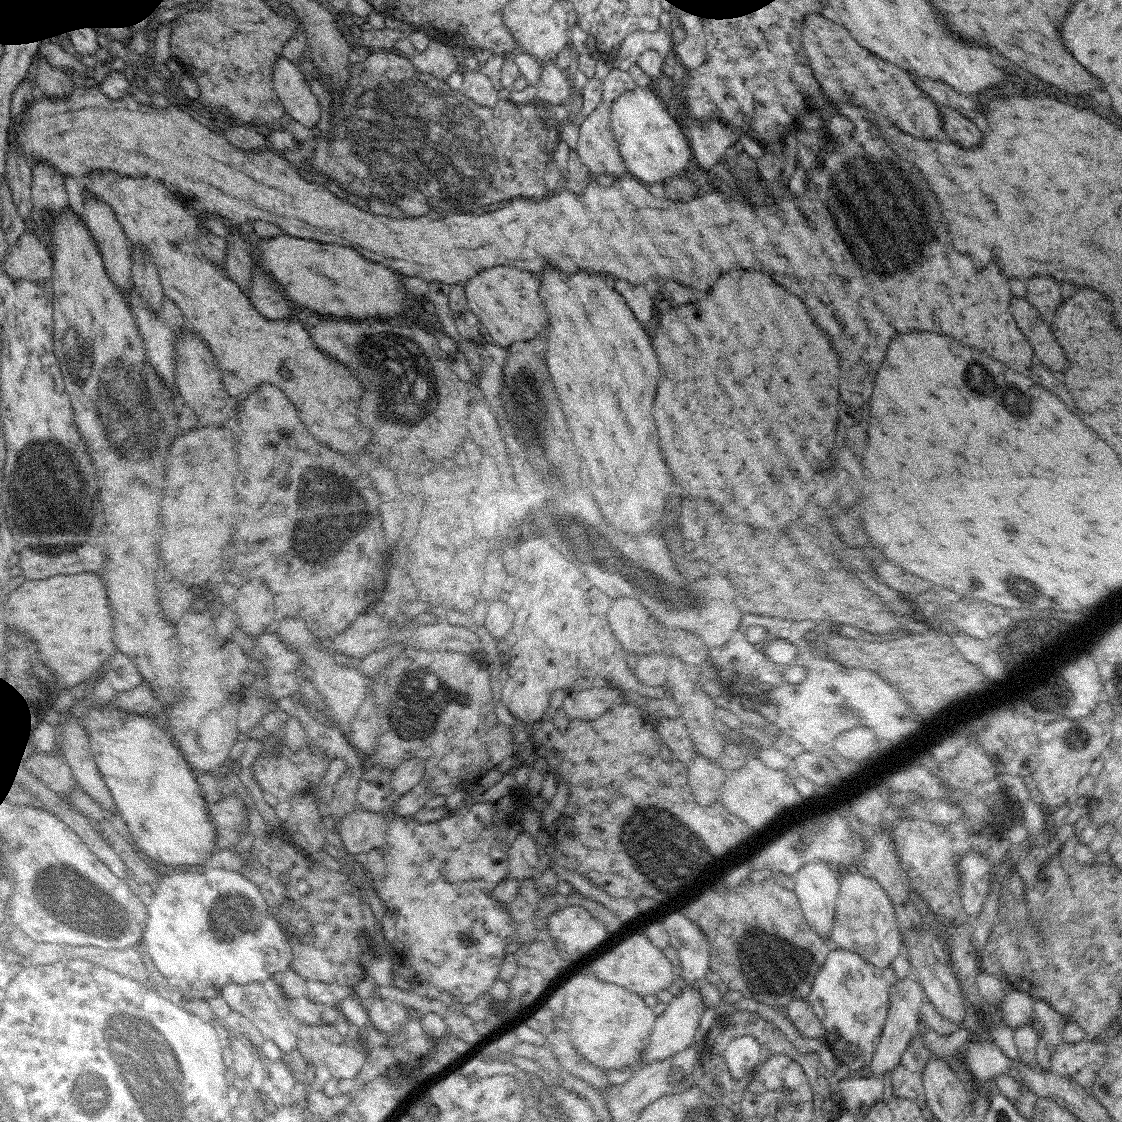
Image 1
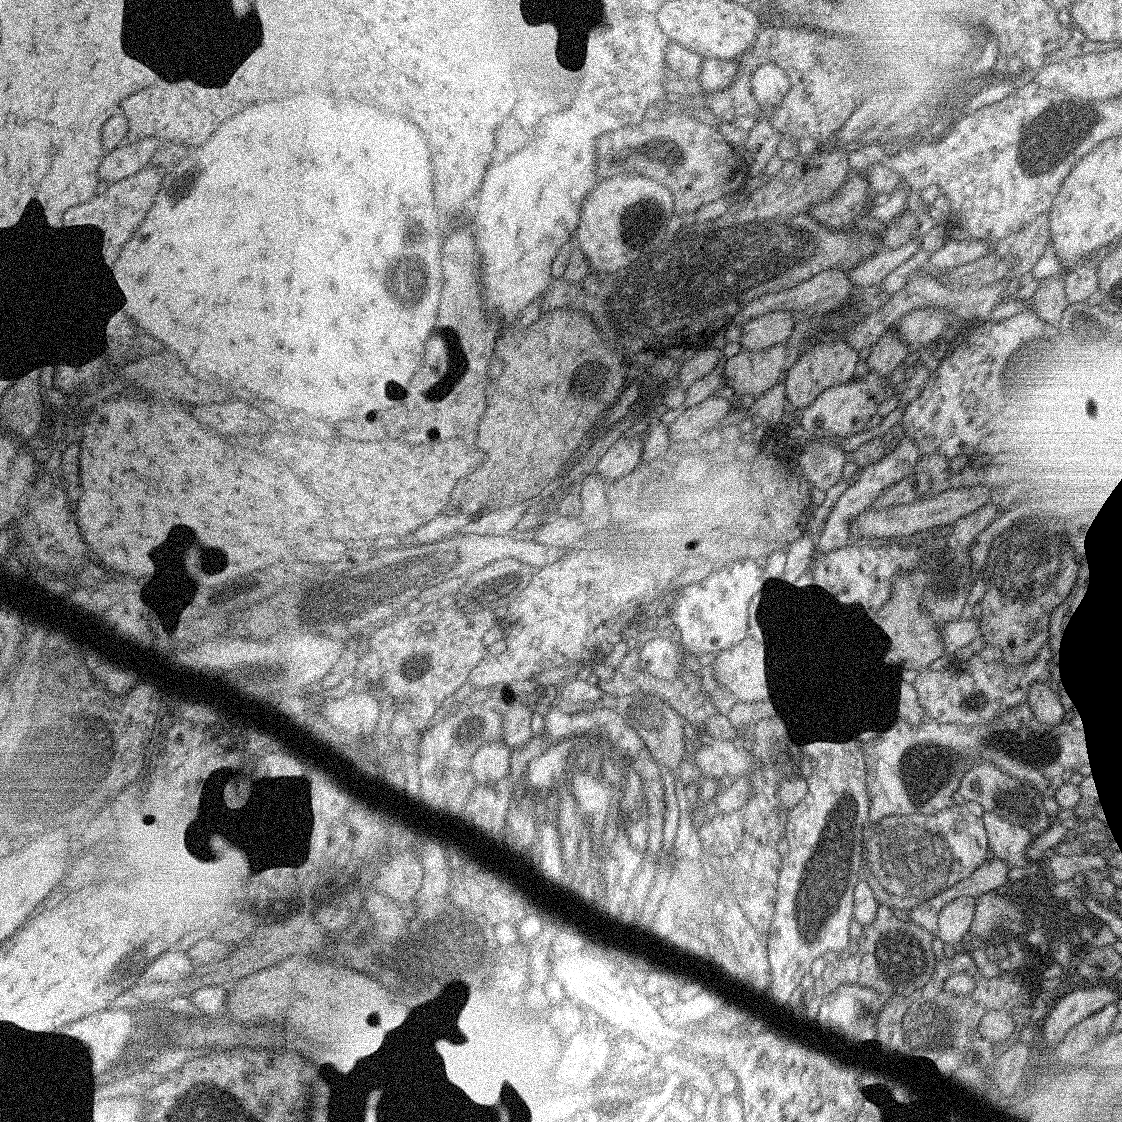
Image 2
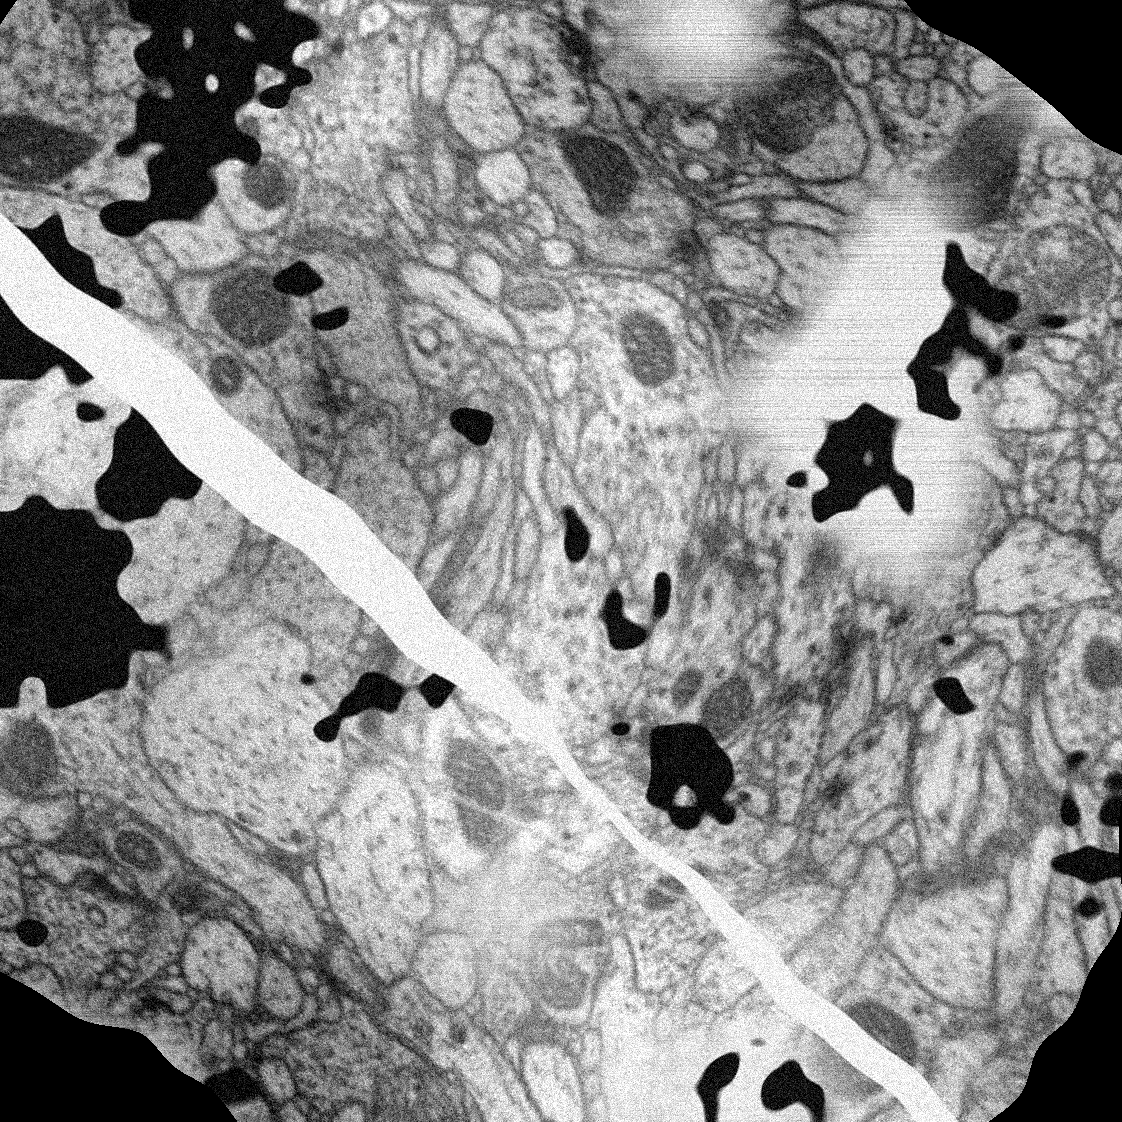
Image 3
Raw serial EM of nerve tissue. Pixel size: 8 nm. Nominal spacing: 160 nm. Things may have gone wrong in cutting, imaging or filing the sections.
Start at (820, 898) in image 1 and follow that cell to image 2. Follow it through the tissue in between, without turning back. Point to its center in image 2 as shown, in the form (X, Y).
(693, 423)

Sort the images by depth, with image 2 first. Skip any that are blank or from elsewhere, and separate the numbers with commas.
2, 3, 1

